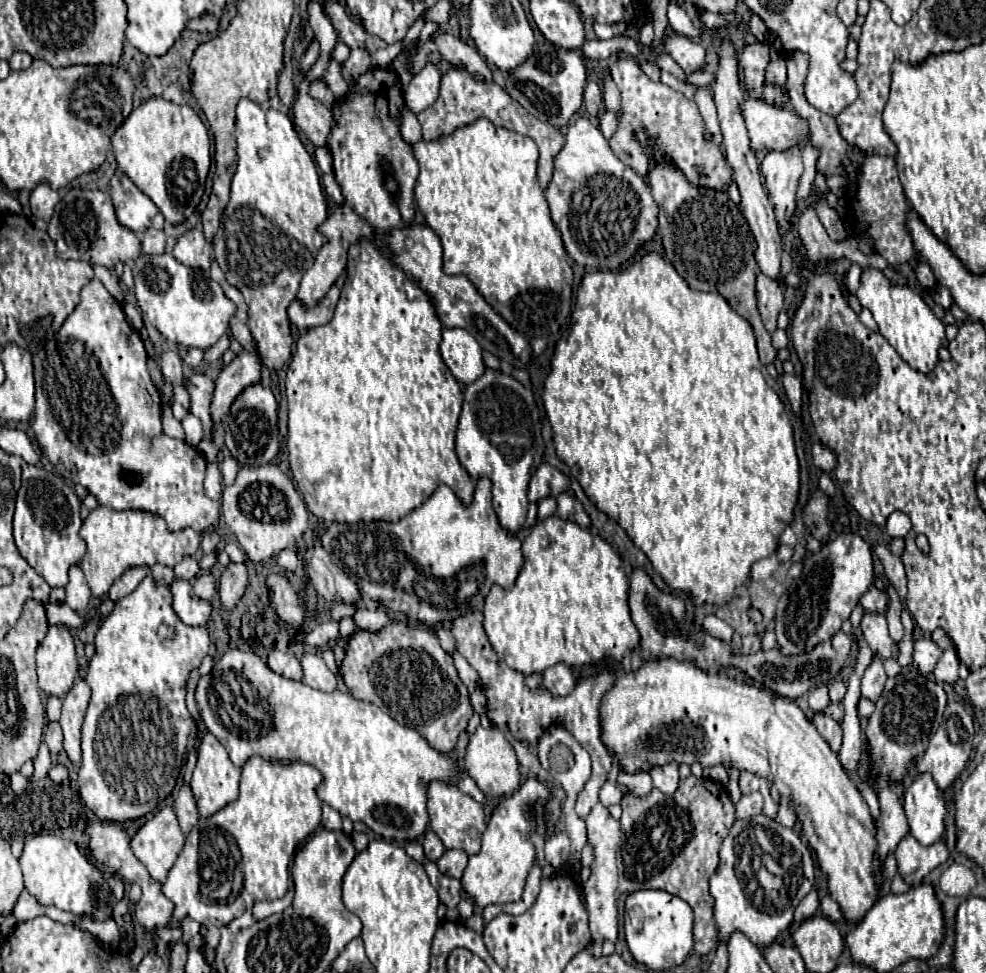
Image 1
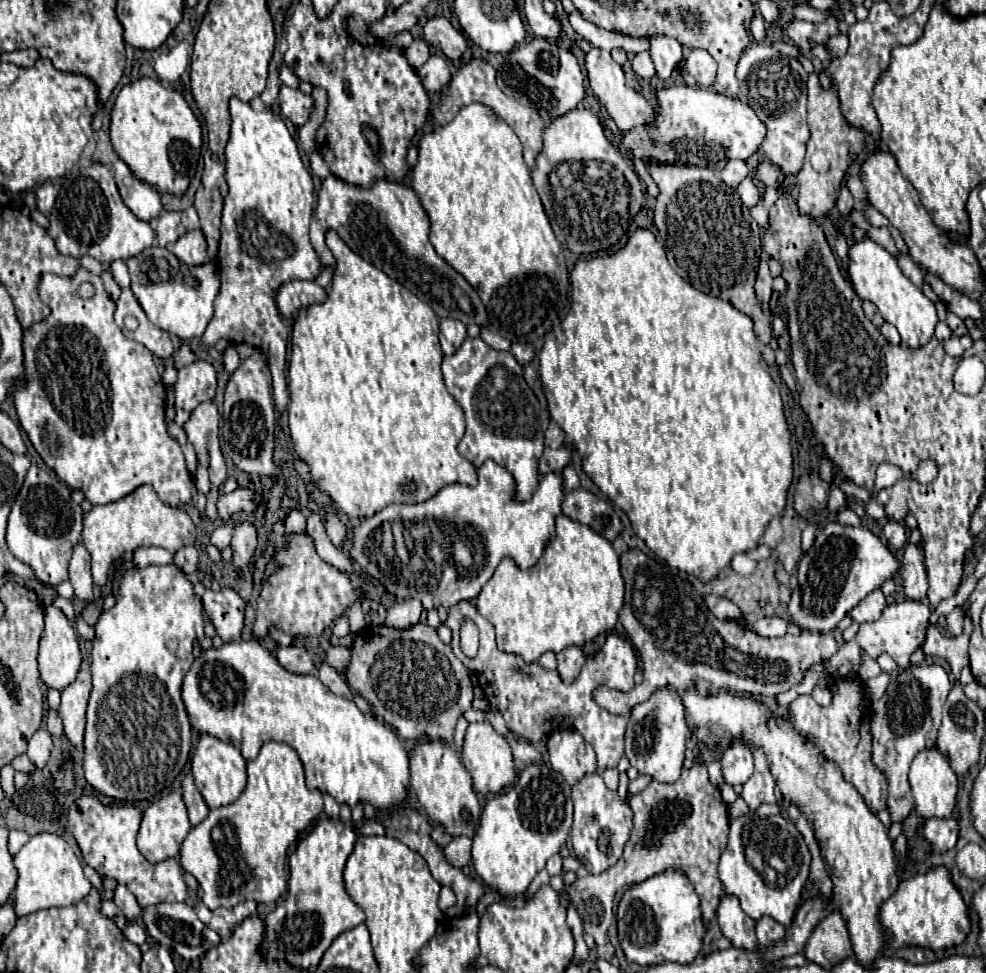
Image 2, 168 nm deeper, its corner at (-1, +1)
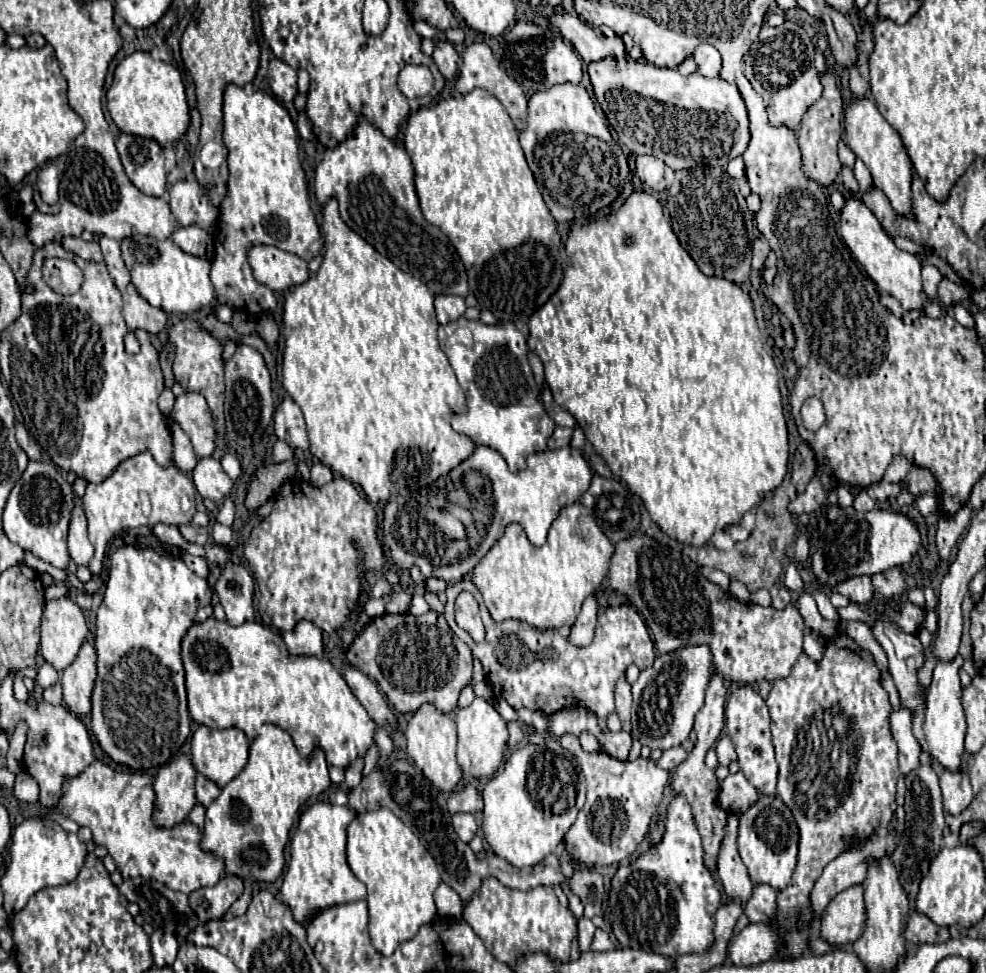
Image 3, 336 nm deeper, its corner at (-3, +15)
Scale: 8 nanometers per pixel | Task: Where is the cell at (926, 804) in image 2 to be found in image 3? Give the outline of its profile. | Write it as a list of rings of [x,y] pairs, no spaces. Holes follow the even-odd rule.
[[[956,655],[952,661],[938,661],[932,673],[930,689],[928,689],[928,703],[926,703],[926,741],[932,757],[942,763],[948,771],[960,769],[960,759],[964,753],[964,735],[966,735],[966,717],[962,709],[962,685],[960,685],[960,667],[964,664],[961,655]]]

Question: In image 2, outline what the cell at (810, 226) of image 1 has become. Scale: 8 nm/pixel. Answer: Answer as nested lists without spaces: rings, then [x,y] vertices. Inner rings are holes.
[[[808,75],[808,127],[810,127],[810,139],[806,149],[804,167],[796,175],[798,183],[798,209],[800,215],[808,215],[812,219],[824,217],[836,203],[840,185],[844,181],[846,169],[850,165],[850,151],[852,153],[864,153],[868,149],[868,141],[864,131],[852,127],[846,123],[846,119],[840,113],[838,107],[838,95],[836,91],[824,91],[818,83],[818,75]]]

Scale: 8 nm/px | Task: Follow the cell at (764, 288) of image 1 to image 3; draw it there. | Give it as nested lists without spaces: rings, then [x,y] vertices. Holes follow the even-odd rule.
[[[756,237],[754,245],[752,245],[752,269],[762,269],[768,253],[770,253],[768,241],[762,237]]]

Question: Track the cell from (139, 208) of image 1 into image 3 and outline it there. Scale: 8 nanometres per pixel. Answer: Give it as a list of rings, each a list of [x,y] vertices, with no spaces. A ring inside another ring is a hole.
[[[120,133],[116,147],[130,181],[146,195],[162,197],[166,191],[164,151],[158,141]]]

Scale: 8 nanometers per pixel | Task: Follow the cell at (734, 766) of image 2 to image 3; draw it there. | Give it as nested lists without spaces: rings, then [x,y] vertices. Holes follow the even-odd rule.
[[[722,735],[722,737],[718,739],[718,743],[716,743],[716,755],[718,755],[718,763],[720,763],[720,765],[728,765],[728,763],[736,761],[734,745],[732,745],[732,741],[730,741],[726,735]]]

